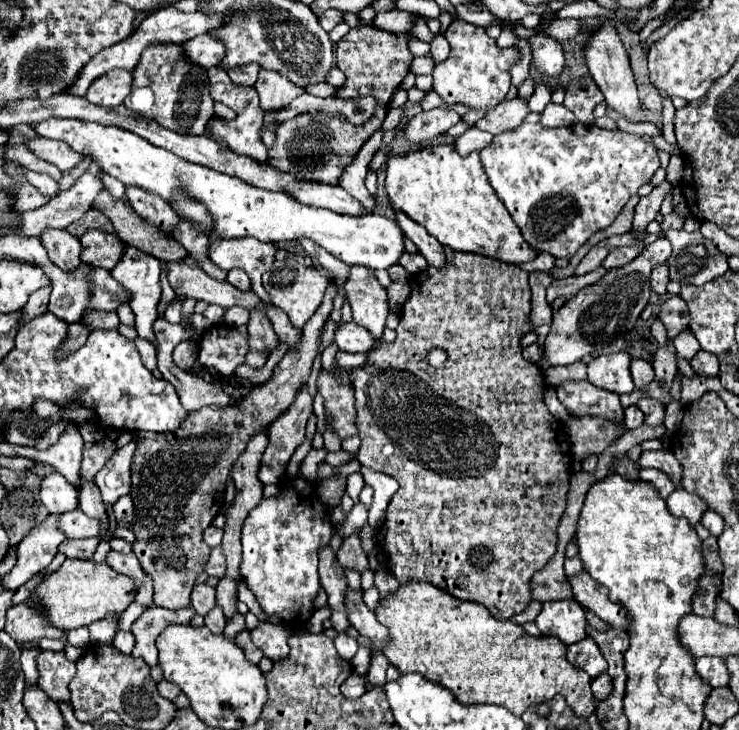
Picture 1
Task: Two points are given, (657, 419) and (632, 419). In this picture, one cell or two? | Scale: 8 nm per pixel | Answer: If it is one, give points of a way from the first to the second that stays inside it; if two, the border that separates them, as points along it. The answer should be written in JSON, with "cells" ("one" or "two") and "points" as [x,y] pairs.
{"cells":"two","points":[[637,405],[637,407],[643,412],[644,424]]}

